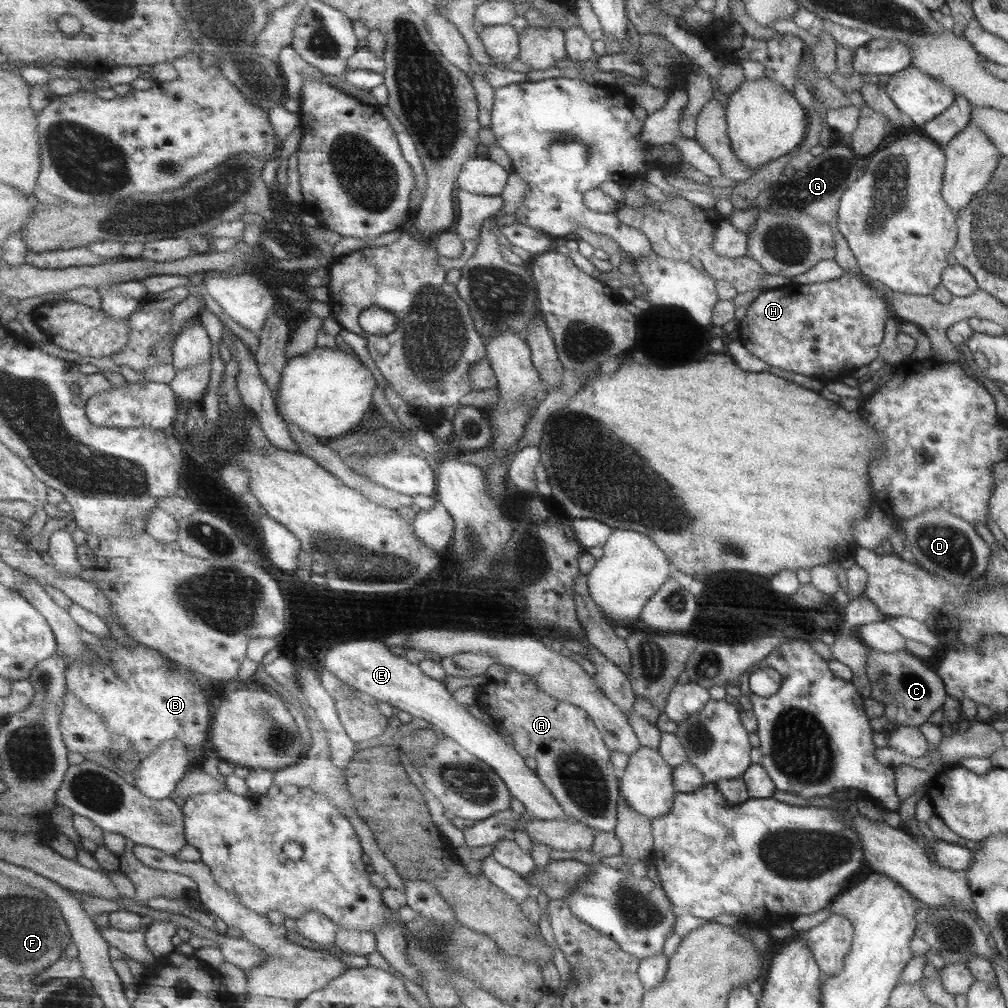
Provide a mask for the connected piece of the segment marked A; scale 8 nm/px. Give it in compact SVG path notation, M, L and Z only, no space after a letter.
M506 668L507 675L501 681L488 680L479 686L476 710L485 716L496 729L503 728L512 738L513 748L523 757L533 758L539 780L550 789L560 810L576 820L597 831L611 832L616 819L616 802L620 795L618 779L613 775L613 766L609 761L610 750L603 742L601 733L593 725L590 717L582 708L555 700L541 690L537 682L521 672Z

